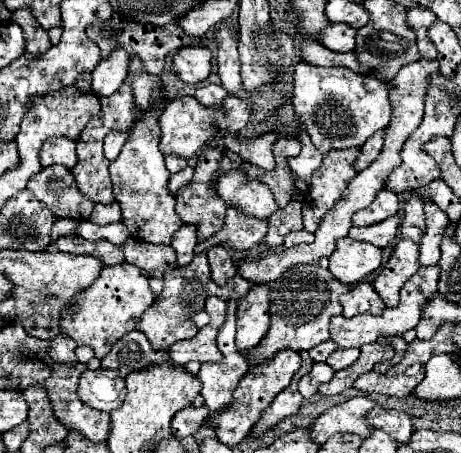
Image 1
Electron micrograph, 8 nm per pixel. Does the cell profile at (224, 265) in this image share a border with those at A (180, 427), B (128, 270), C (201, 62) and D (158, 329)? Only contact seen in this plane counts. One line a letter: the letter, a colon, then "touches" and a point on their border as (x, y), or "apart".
A: apart
B: apart
C: apart
D: touches (208, 265)

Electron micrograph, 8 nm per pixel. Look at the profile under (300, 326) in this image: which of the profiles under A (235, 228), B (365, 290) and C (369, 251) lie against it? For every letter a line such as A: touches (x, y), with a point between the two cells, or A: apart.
A: apart
B: touches (338, 300)
C: touches (337, 279)

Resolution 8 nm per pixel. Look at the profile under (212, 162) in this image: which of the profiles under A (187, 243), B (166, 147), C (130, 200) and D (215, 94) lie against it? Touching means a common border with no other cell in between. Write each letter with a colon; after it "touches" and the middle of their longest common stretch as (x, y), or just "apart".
A: touches (196, 228)
B: touches (199, 153)
C: touches (177, 211)
D: apart

